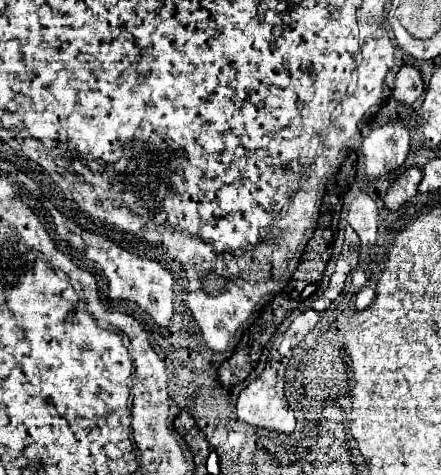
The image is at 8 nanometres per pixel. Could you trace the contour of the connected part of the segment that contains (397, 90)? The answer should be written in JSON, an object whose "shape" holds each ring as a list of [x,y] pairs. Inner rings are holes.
{"shape":[[[404,65],[394,79],[394,99],[410,107],[422,95],[422,91],[424,91],[424,83],[420,73],[414,67]]]}

